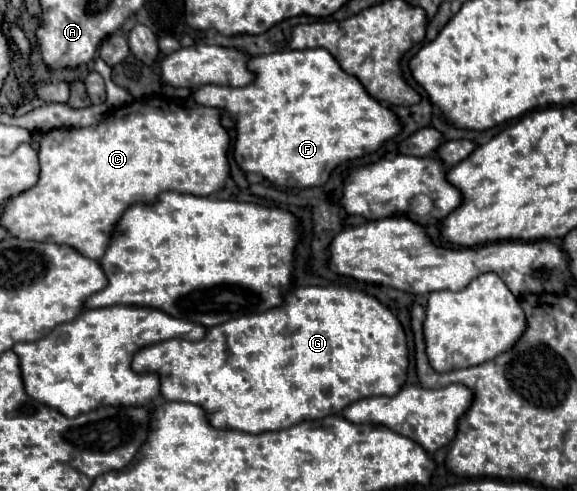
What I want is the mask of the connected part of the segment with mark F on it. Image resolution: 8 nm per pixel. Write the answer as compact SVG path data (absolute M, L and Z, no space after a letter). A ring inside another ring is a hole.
M326 49L280 51L250 59L248 67L254 71L256 81L246 87L230 85L204 85L194 91L194 99L204 107L220 107L236 117L236 143L234 159L246 173L260 173L278 187L318 187L324 185L332 171L352 159L376 153L388 139L402 131L398 115L374 101L362 83L346 73Z

